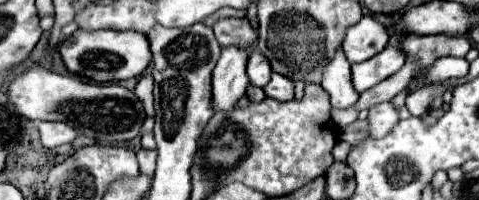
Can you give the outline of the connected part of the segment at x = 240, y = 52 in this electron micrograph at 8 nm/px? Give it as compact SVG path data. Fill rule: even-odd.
M251 42L249 48L229 46L223 48L221 58L213 70L213 108L219 110L233 110L237 106L237 100L245 96L245 90L249 86L247 78L247 58L255 50L255 42Z

